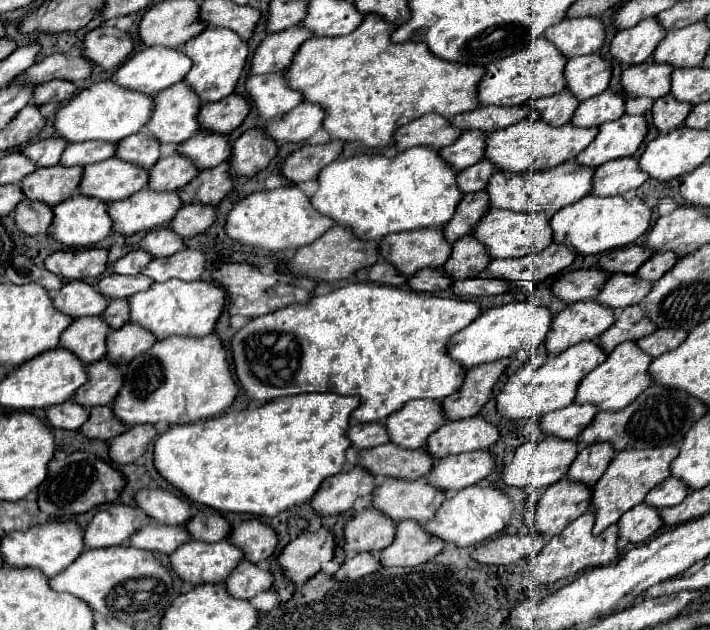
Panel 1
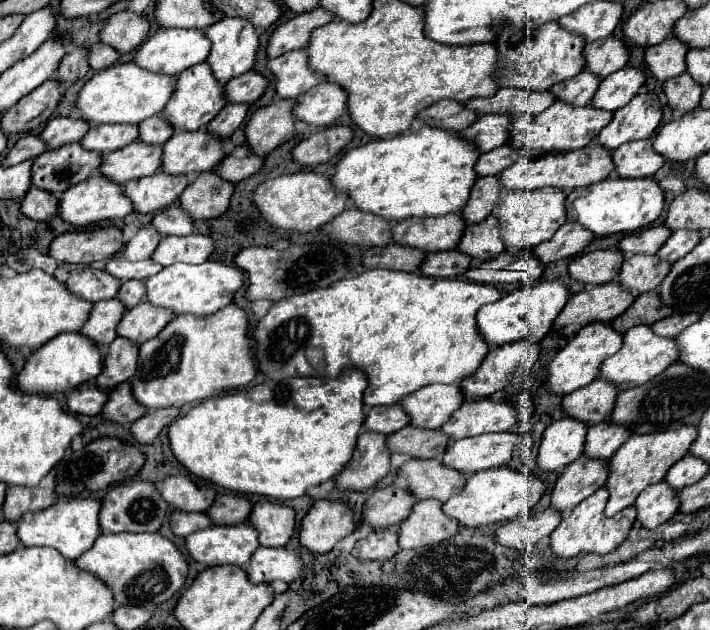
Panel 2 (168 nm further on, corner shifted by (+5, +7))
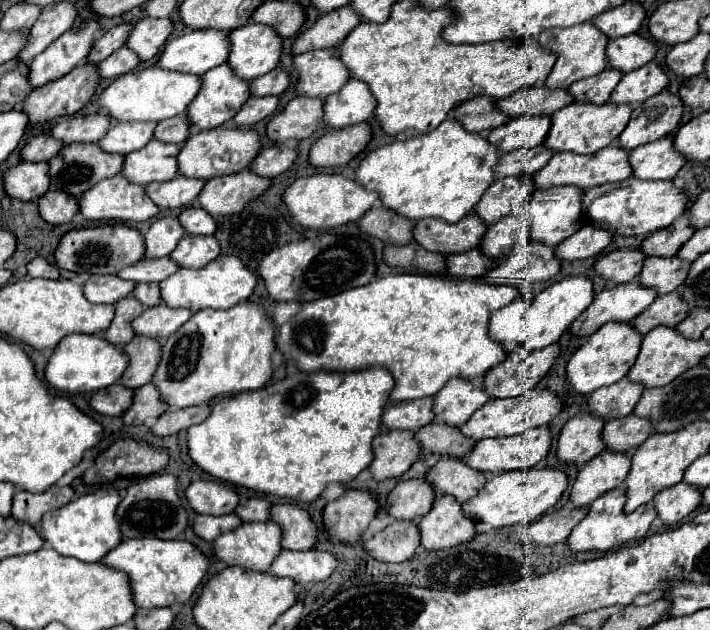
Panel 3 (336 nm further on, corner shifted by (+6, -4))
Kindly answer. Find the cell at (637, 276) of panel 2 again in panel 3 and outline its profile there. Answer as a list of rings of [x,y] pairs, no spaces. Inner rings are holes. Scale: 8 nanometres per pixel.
[[[648,257],[644,261],[640,281],[642,285],[654,287],[658,295],[664,295],[678,289],[686,281],[690,265],[690,261],[678,257]]]

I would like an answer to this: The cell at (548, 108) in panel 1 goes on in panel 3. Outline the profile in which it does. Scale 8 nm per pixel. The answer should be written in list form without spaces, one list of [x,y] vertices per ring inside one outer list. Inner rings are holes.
[[[606,69],[596,77],[576,81],[568,91],[574,93],[574,99],[578,99],[578,101],[586,101],[586,103],[592,101],[596,105],[602,105],[610,99],[610,95],[612,95],[614,87],[620,83],[620,79],[622,79],[620,71]]]

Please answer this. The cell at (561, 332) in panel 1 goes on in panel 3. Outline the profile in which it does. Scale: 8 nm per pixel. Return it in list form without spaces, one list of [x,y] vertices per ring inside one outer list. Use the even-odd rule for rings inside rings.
[[[630,281],[624,285],[612,285],[604,289],[592,305],[572,323],[570,331],[578,337],[596,333],[608,321],[632,321],[658,297],[652,287],[640,281]]]

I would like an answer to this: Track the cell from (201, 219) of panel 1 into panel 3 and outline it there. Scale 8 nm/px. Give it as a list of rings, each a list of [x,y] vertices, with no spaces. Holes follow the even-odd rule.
[[[244,169],[234,175],[210,179],[198,195],[198,205],[206,207],[210,215],[240,213],[252,199],[260,197],[272,185],[270,177],[262,177]]]

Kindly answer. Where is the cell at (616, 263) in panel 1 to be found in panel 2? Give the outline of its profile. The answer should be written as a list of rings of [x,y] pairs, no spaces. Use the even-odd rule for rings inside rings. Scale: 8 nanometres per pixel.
[[[651,226],[651,228],[643,228],[637,230],[629,236],[625,236],[619,242],[619,250],[629,256],[629,254],[655,254],[665,240],[669,238],[669,228],[661,228],[661,226]]]

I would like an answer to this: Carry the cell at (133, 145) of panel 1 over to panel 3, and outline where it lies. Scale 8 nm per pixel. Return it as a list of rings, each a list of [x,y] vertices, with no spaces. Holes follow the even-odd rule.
[[[178,115],[174,119],[164,119],[158,123],[156,131],[154,131],[154,137],[160,139],[160,141],[166,141],[166,143],[184,143],[190,135],[190,121],[186,115]]]

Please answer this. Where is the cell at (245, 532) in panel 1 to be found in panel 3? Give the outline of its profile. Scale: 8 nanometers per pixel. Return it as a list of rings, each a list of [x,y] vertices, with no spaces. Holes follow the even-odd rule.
[[[274,505],[272,521],[280,523],[280,527],[284,529],[284,549],[312,549],[318,541],[318,529],[312,517],[298,505]]]

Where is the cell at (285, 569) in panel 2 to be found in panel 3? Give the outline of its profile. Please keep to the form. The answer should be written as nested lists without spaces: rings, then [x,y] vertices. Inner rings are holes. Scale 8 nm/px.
[[[284,551],[272,563],[270,573],[278,577],[292,577],[300,585],[308,581],[324,581],[332,575],[338,565],[338,557],[328,551]]]

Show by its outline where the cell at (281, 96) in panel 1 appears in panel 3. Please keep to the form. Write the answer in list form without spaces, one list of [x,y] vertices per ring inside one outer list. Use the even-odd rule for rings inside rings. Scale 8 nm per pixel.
[[[336,47],[300,53],[294,57],[294,65],[298,71],[298,93],[308,97],[326,99],[350,79],[350,71],[340,61]]]

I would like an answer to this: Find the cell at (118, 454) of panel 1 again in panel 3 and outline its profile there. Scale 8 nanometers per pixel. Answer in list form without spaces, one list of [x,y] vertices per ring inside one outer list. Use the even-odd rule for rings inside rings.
[[[198,405],[198,407],[188,407],[188,409],[168,409],[164,415],[158,417],[152,431],[160,437],[174,435],[182,429],[202,423],[210,415],[210,411],[212,411],[210,405]]]

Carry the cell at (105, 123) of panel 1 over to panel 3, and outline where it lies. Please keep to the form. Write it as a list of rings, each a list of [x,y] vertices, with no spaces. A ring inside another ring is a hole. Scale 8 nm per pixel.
[[[158,65],[142,67],[114,79],[100,95],[100,107],[116,121],[162,121],[186,113],[202,85],[200,75],[168,71]]]

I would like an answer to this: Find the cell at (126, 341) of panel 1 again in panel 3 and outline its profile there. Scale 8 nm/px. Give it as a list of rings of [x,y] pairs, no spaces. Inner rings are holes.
[[[160,303],[156,307],[148,307],[142,311],[142,315],[132,323],[134,331],[138,335],[150,335],[154,339],[166,341],[178,327],[182,327],[194,311],[188,311],[184,307],[168,307],[166,303]]]

